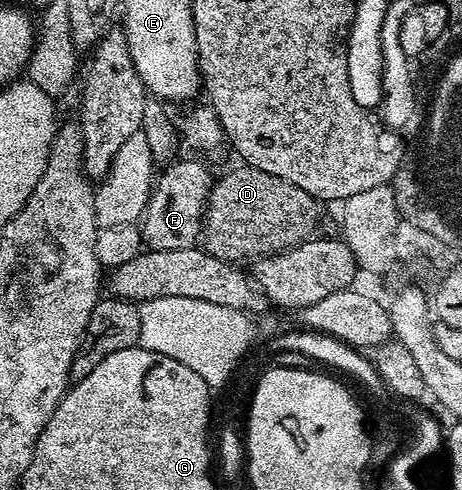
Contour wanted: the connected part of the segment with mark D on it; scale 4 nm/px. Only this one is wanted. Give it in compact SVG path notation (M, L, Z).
M240 166L241 168L233 168L230 172L225 172L221 177L212 181L209 189L209 200L205 204L205 215L201 225L201 235L199 237L200 247L205 249L207 254L211 254L220 260L228 260L230 262L242 262L241 260L249 260L248 262L256 262L263 256L276 256L279 252L286 252L288 248L294 248L297 244L310 239L314 235L313 232L317 228L317 223L321 220L322 205L311 194L307 194L307 190L299 190L299 186L291 186L291 182L283 182L283 178L275 178L275 174L267 174L267 170L259 170L258 168L250 168L248 166Z

